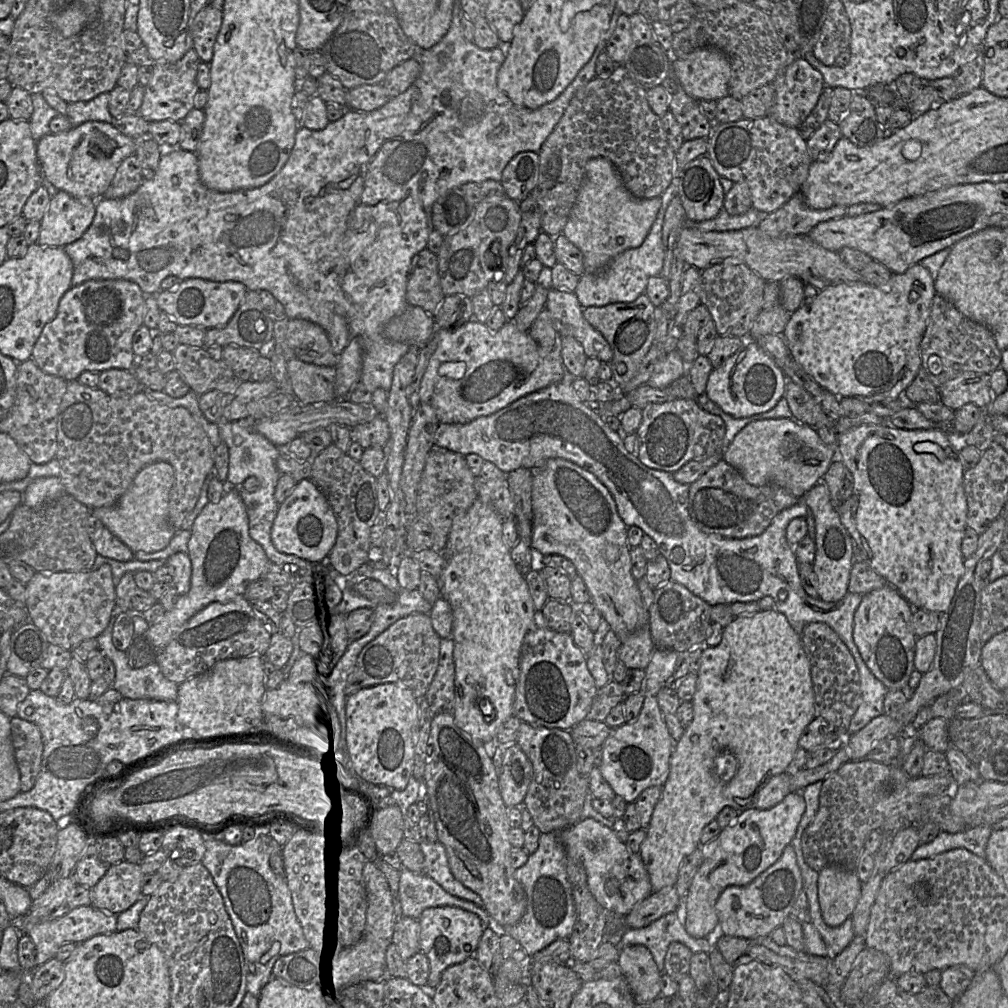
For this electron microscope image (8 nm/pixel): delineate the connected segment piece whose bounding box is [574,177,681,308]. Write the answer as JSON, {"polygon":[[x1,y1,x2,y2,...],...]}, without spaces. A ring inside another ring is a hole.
{"polygon":[[674,177,666,191,661,195,661,207,657,217,640,247,628,249,615,256,599,271,580,276,575,294,583,308,605,306,618,302,633,302,646,290,650,277,661,276,665,258,662,242,662,228,667,207,675,196,679,196,681,177]]}

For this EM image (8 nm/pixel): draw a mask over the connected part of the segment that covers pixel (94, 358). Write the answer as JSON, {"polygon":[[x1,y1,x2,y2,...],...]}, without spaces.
{"polygon":[[94,279,72,286,60,299,55,318,44,326,31,360,43,372,67,382,77,380,84,371,100,373,111,368,133,371,138,358,134,355,132,340,144,322,145,296,138,284,123,279]]}

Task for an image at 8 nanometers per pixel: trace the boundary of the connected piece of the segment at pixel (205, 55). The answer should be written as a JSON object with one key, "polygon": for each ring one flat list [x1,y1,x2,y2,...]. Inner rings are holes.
{"polygon":[[205,6,195,17,191,28,193,48,201,62,210,66,214,55,214,44,223,21,222,10]]}

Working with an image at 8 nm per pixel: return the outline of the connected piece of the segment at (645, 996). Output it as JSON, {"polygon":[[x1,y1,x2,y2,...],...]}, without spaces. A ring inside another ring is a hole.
{"polygon":[[632,945,622,948,618,963,636,1004,651,1002,661,996,662,973,646,946]]}

